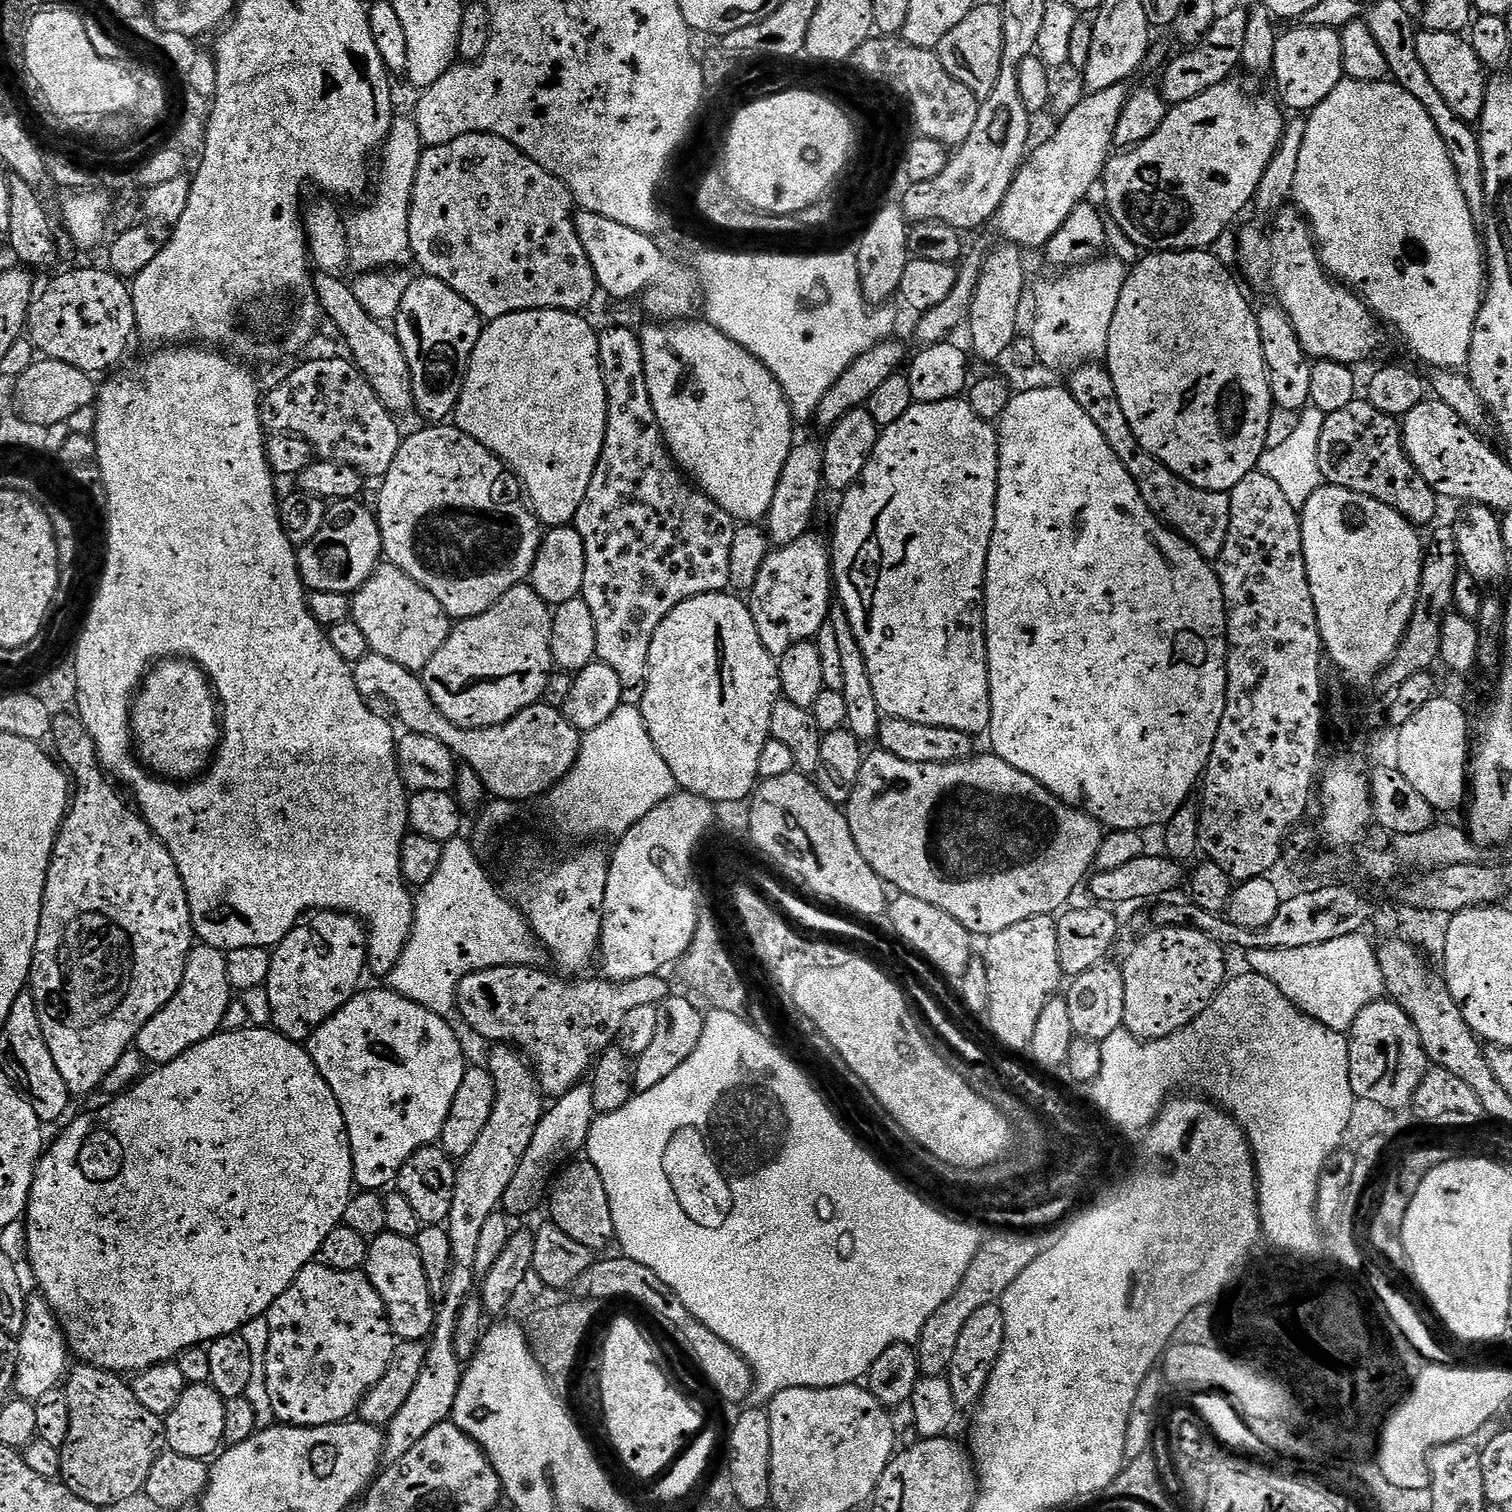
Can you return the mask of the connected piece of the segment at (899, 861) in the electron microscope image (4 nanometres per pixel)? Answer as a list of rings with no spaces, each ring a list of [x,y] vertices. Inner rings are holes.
[[[869,751],[865,755],[864,765],[860,767],[860,777],[856,779],[852,796],[846,805],[848,825],[858,850],[885,885],[892,887],[893,884],[897,888],[895,890],[897,893],[922,898],[922,902],[930,902],[930,906],[938,906],[938,910],[950,914],[950,918],[966,926],[966,930],[971,932],[973,937],[987,938],[1006,930],[1006,926],[1014,926],[1014,922],[1026,922],[1026,918],[1052,916],[1059,913],[1065,907],[1063,904],[1075,894],[1076,887],[1080,883],[1081,887],[1086,877],[1093,871],[1096,855],[1106,837],[1104,825],[1092,816],[1086,815],[1085,812],[1063,804],[1054,793],[1046,790],[1046,786],[1030,778],[1030,774],[1022,774],[1022,770],[1014,770],[1014,766],[1010,766],[995,754],[987,754],[988,756],[978,754],[971,760],[959,760],[956,764],[927,764],[906,762],[889,752],[875,751]]]

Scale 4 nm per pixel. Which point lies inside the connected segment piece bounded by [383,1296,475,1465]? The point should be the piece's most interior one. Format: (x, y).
(431, 1403)

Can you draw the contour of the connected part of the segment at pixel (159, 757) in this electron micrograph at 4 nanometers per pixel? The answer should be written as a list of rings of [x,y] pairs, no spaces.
[[[169,658],[153,667],[134,701],[132,735],[139,757],[157,777],[173,782],[197,779],[211,765],[222,735],[222,712],[218,707],[218,697],[203,668],[183,658]]]

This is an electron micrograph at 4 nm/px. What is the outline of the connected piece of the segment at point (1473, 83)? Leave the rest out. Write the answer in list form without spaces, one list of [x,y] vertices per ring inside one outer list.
[[[1427,30],[1417,31],[1416,40],[1418,57],[1426,68],[1426,74],[1434,82],[1435,89],[1445,98],[1446,105],[1462,120],[1479,121],[1480,115],[1484,113],[1484,100],[1488,97],[1489,85],[1484,84],[1486,69],[1471,43],[1463,35],[1454,32]]]

